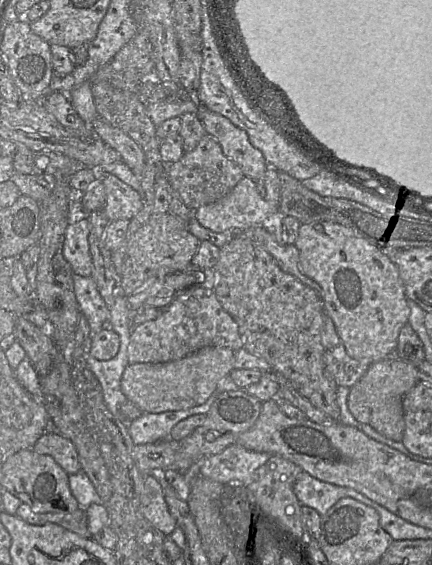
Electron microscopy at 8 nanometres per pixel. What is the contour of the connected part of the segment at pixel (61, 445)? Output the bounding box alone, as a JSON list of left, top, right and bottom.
[32,429,81,475]

